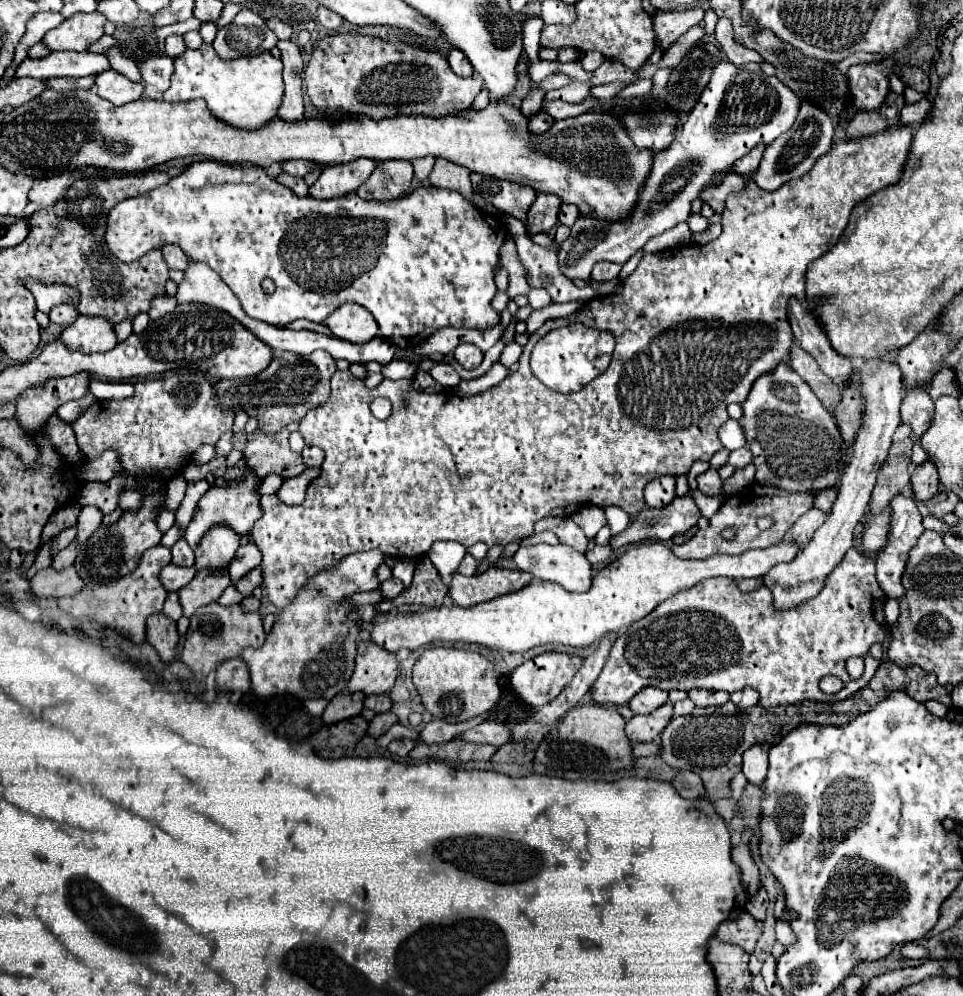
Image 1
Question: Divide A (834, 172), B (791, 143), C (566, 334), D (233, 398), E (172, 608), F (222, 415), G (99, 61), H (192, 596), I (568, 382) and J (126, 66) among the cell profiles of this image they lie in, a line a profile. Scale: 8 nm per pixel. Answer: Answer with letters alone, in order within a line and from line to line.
A
B
C I
D
E
F
G
H
J

